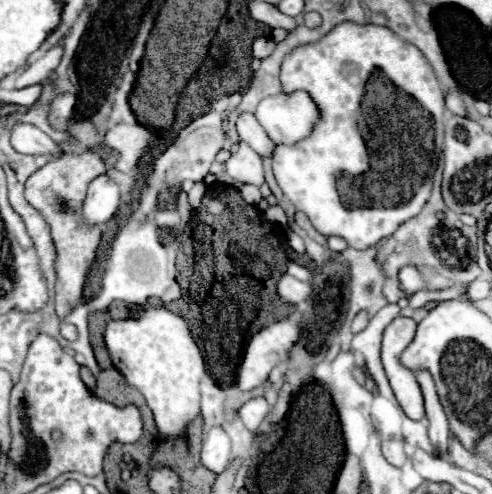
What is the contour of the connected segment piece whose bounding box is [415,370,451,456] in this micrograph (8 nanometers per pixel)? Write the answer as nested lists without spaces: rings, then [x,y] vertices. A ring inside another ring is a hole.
[[[415,370],[415,376],[421,386],[423,400],[425,400],[425,410],[427,410],[427,420],[429,420],[429,438],[431,438],[433,446],[437,448],[439,456],[443,456],[449,448],[449,436],[451,436],[447,416],[443,412],[443,406],[439,404],[435,384],[433,384],[433,378],[429,376],[429,372]]]

